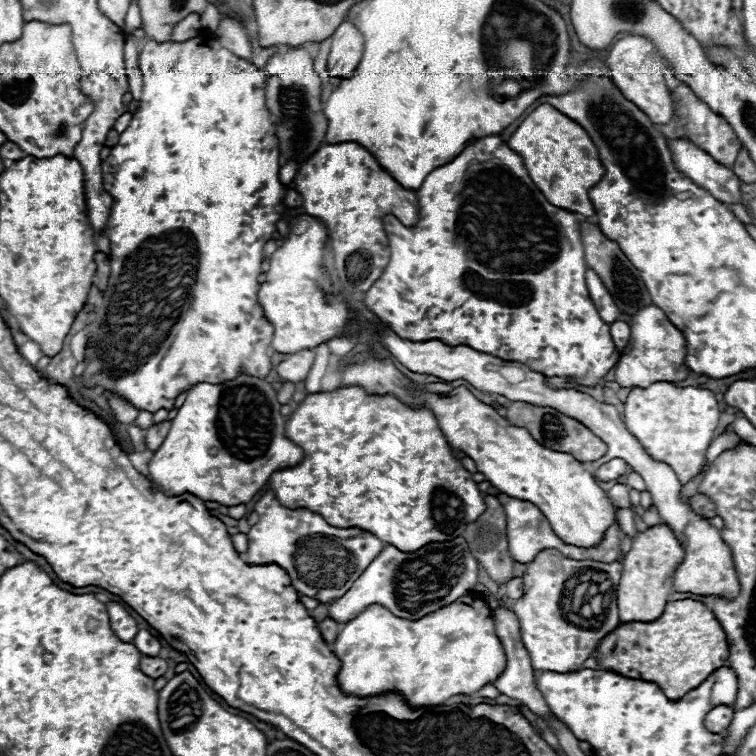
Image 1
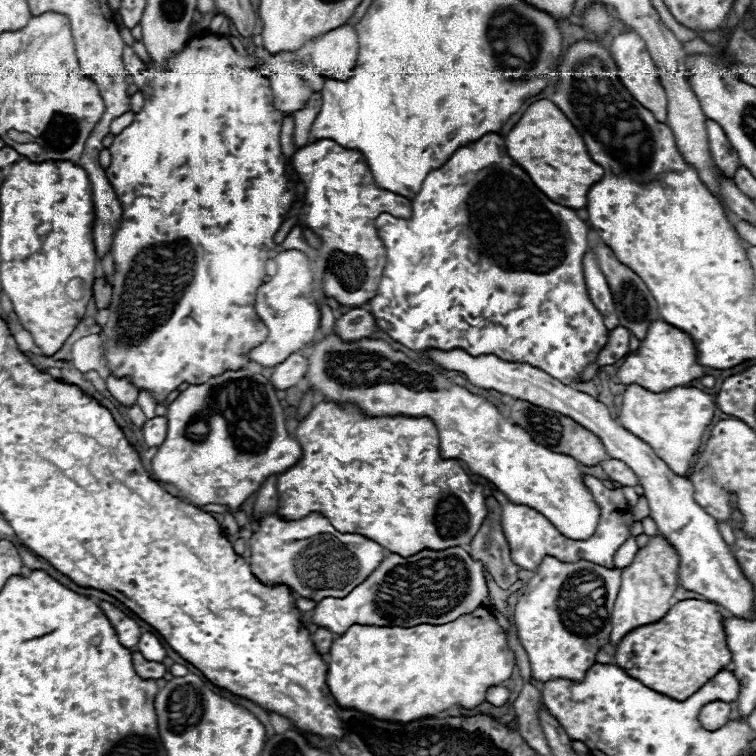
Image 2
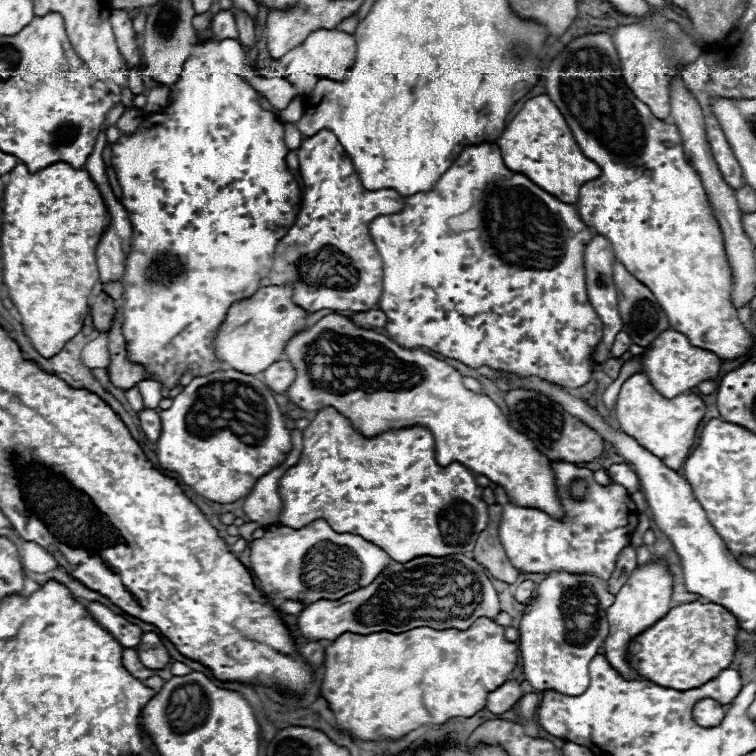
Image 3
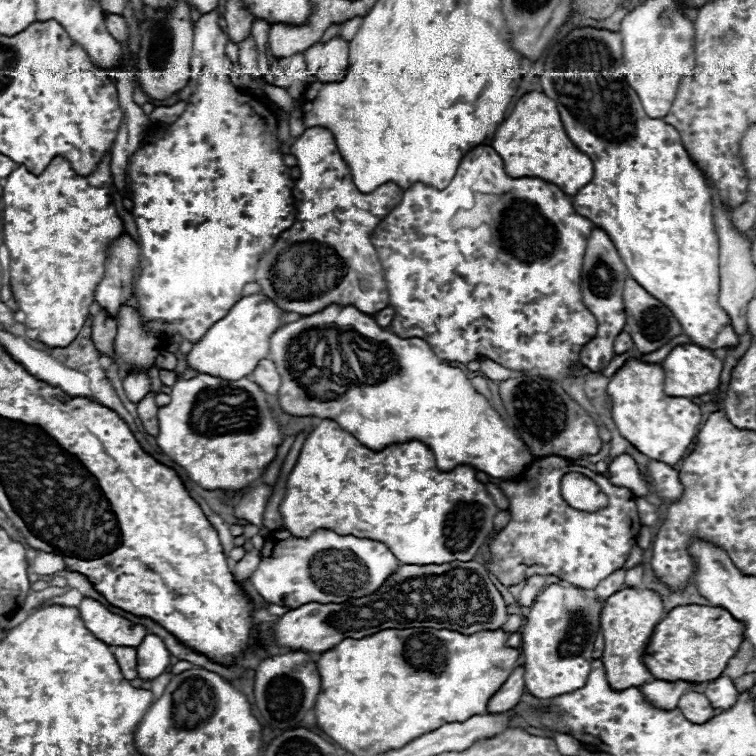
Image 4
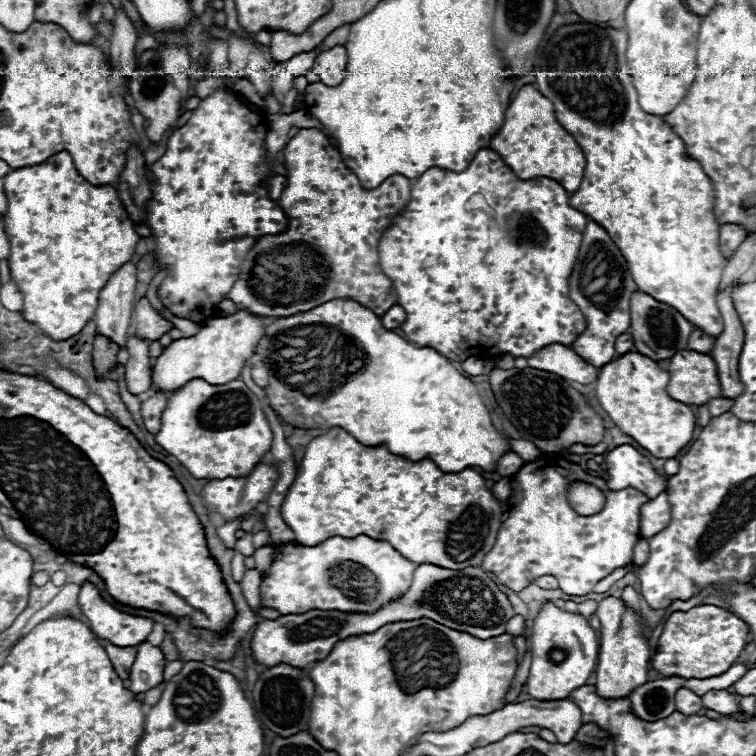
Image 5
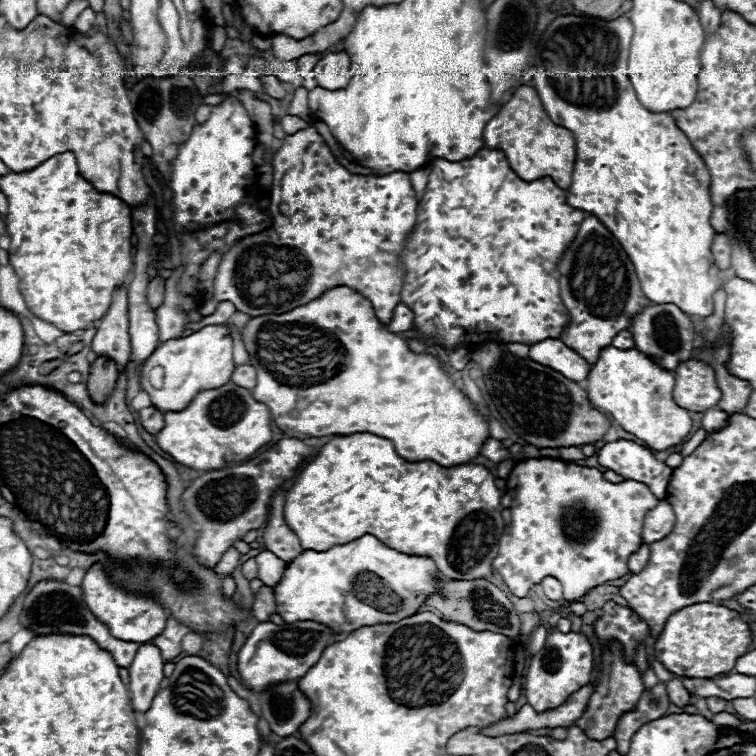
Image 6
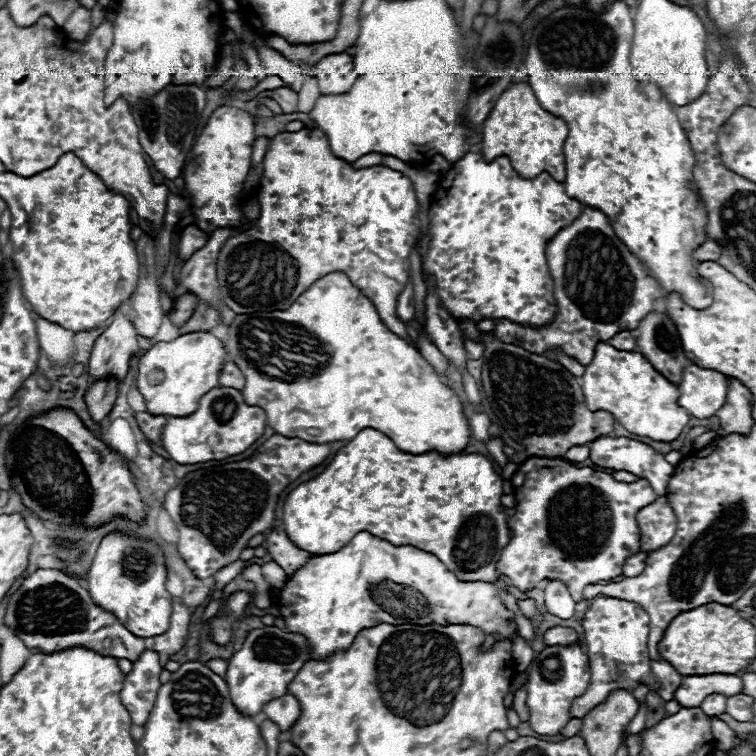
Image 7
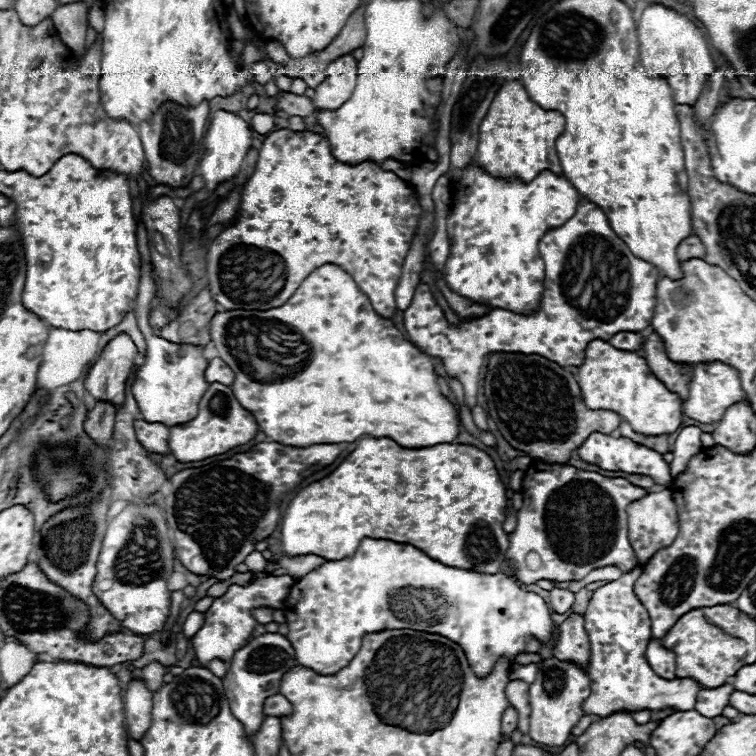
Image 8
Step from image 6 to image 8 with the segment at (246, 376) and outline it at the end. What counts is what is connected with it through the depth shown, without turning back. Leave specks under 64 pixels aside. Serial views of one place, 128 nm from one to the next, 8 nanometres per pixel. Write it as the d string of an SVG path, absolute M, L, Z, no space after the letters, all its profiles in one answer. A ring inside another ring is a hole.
M214 358L214 360L210 360L210 364L204 372L204 378L206 378L208 384L220 382L224 386L230 386L234 382L234 372L220 358Z

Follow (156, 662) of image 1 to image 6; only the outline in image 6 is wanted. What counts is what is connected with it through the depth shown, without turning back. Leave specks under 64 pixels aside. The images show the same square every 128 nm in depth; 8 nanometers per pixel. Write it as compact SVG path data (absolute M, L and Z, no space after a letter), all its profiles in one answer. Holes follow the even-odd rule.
M42 580L38 582L26 596L24 596L24 608L20 614L20 624L28 628L34 636L44 634L72 634L72 636L90 636L102 650L110 652L118 666L130 666L138 642L124 642L110 634L108 626L100 622L86 606L84 602L84 590L82 586L70 586L68 582L60 580Z

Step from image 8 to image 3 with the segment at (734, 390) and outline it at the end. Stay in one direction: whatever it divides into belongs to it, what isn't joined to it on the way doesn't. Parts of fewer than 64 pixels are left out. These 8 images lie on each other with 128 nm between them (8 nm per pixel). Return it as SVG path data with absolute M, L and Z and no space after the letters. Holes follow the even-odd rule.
M666 330L644 352L644 370L642 372L648 374L652 386L664 398L674 398L678 394L688 392L690 388L698 386L700 382L716 380L716 376L720 372L720 364L722 364L722 360L716 354L692 346L688 342L688 338L684 334L680 334L680 332L676 332L676 330Z

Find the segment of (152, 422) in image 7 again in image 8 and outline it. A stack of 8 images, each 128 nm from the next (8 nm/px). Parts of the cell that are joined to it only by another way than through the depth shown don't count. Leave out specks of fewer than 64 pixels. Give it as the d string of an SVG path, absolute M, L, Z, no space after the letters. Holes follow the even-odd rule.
M136 420L134 428L136 428L136 440L144 446L144 450L154 454L170 454L168 428L164 424L150 424L144 420Z

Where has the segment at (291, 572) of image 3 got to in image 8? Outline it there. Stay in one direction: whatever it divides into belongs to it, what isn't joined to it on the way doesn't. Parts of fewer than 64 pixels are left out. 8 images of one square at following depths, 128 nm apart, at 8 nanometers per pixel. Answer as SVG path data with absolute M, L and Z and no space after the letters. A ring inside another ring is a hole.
M364 538L352 558L330 560L296 580L288 598L284 600L282 610L288 624L286 638L296 650L296 662L316 670L316 674L336 674L348 666L348 662L352 662L352 658L358 654L364 634L408 628L452 638L452 642L464 650L472 672L478 678L486 678L494 670L498 658L514 658L516 654L526 652L530 638L546 644L554 638L556 630L550 618L552 612L544 598L534 592L526 592L514 578L506 576L504 572L476 574L474 570L444 566L410 544L372 538Z

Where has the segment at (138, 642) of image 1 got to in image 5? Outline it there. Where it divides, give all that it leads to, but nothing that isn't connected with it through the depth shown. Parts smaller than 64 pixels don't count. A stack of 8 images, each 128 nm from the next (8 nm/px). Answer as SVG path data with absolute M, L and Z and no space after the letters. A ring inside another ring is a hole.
M142 642L138 646L136 660L130 670L130 690L140 694L156 688L162 684L162 672L164 672L166 658L158 646L152 646L150 642Z

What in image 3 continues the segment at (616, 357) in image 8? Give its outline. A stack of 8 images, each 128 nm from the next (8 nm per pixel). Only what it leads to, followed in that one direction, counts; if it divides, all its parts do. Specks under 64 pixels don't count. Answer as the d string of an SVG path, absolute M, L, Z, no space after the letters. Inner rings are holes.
M644 372L632 374L620 388L618 394L618 402L616 402L616 420L620 424L620 430L632 438L636 438L636 442L640 442L640 446L644 446L648 452L656 454L668 468L672 470L680 470L690 454L690 448L694 444L696 438L696 428L700 424L700 420L704 418L706 412L706 404L702 402L697 394L680 394L672 399L664 398L650 382L648 376Z

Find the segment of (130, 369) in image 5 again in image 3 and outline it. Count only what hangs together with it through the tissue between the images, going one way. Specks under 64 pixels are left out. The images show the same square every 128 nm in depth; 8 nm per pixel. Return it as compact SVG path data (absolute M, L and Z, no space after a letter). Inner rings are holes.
M132 386L130 390L126 390L126 398L128 398L128 402L130 402L130 406L132 406L132 410L136 410L136 412L140 412L140 410L144 408L144 404L142 404L142 394L140 394L140 390L138 390L138 386Z

